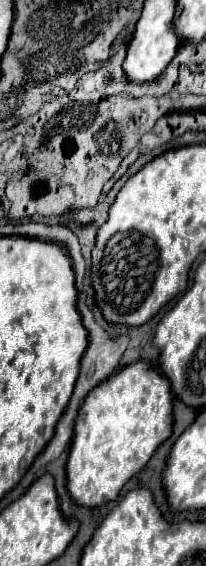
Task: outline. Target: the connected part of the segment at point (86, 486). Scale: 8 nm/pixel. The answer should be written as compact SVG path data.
M136 362L100 382L76 416L66 464L66 488L78 506L112 502L120 488L138 474L156 448L172 434L172 390L168 378L148 362Z

